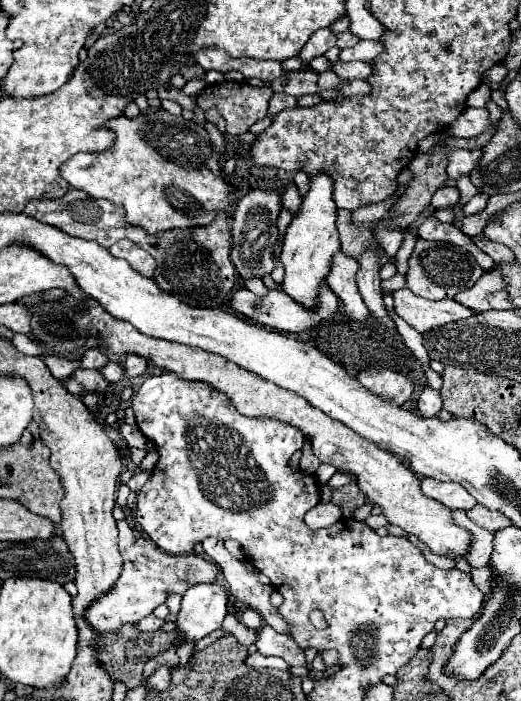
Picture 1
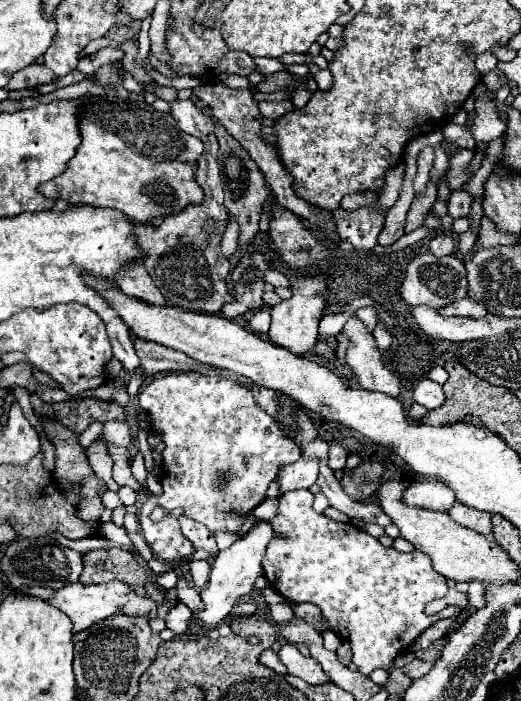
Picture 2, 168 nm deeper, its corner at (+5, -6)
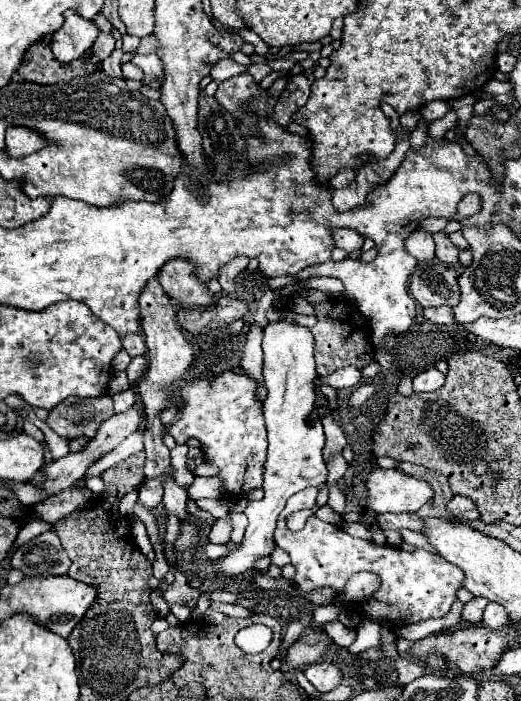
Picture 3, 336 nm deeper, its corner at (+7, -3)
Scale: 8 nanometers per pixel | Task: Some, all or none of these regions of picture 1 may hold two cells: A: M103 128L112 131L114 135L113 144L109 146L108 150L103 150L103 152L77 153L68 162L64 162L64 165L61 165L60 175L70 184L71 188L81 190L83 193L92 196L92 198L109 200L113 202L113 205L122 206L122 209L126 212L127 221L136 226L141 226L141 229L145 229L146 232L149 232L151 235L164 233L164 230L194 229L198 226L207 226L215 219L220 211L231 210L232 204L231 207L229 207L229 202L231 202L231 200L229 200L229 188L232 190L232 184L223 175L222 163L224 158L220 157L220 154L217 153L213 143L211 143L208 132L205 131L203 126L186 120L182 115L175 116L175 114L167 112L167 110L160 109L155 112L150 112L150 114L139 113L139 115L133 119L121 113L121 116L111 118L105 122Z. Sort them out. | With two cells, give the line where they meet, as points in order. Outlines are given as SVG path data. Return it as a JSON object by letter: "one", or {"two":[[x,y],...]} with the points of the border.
{"A":"one"}

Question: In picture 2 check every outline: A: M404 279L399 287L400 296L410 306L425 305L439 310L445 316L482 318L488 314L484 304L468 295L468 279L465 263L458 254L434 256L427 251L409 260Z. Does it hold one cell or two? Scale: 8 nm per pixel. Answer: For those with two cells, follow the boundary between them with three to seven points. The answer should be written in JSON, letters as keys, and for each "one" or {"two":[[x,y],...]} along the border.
{"A":{"two":[[467,295],[455,299],[438,309]]}}

